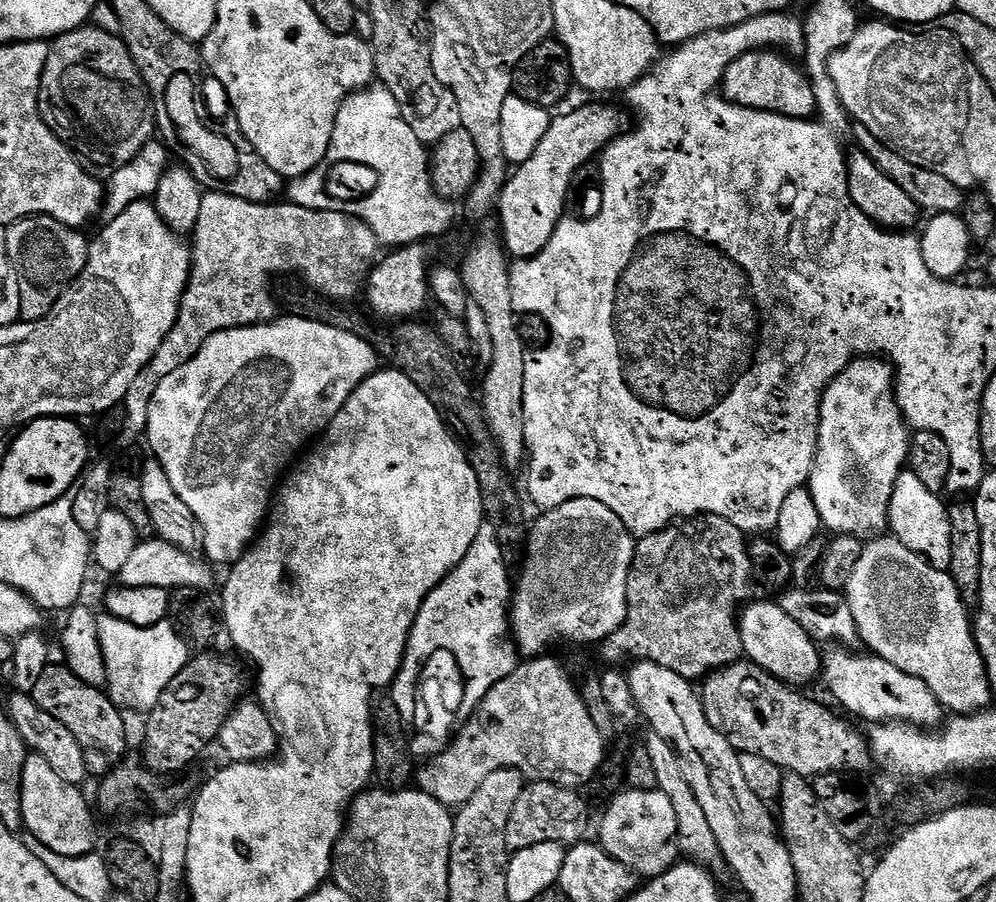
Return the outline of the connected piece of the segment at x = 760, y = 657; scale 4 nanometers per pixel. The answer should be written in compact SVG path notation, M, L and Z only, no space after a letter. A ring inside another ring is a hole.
M779 603L751 604L743 609L740 625L744 656L789 686L804 686L800 684L810 683L815 676L817 679L822 672L822 652L816 649L817 641L806 634L798 622L794 622L794 618L790 618L790 614L786 614Z

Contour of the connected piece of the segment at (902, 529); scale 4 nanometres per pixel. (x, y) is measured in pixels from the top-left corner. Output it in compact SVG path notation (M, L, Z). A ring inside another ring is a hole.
M910 470L898 478L894 486L894 498L890 498L888 527L891 535L910 550L914 550L930 566L947 572L950 566L950 518L949 505L940 501L941 497L928 489Z

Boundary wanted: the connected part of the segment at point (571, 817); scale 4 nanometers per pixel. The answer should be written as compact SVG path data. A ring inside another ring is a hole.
M545 780L525 783L522 798L518 798L506 830L509 853L521 852L542 842L558 842L565 846L581 843L588 832L588 804L578 793L576 788L565 788Z

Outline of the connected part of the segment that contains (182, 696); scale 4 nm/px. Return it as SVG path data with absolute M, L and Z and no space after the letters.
M204 650L193 655L180 673L166 686L162 698L156 703L156 707L147 713L148 729L144 732L144 757L143 763L157 776L165 778L173 774L180 774L183 768L188 768L200 752L208 748L208 744L217 743L222 726L226 718L232 713L232 709L241 703L244 692L244 676L236 664L231 664L224 656L215 656L215 651Z

